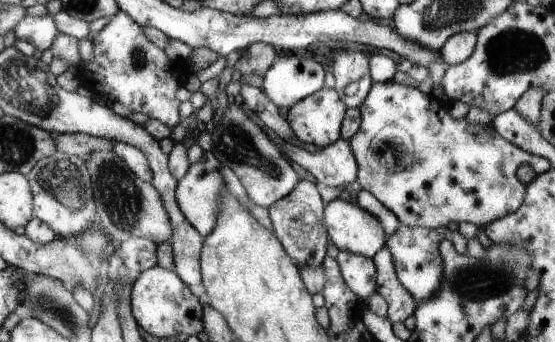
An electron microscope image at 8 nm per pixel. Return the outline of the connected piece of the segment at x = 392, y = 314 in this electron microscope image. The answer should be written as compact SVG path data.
M386 244L372 259L376 266L376 291L388 304L386 317L392 324L404 322L417 309L416 300L399 281L394 259Z

